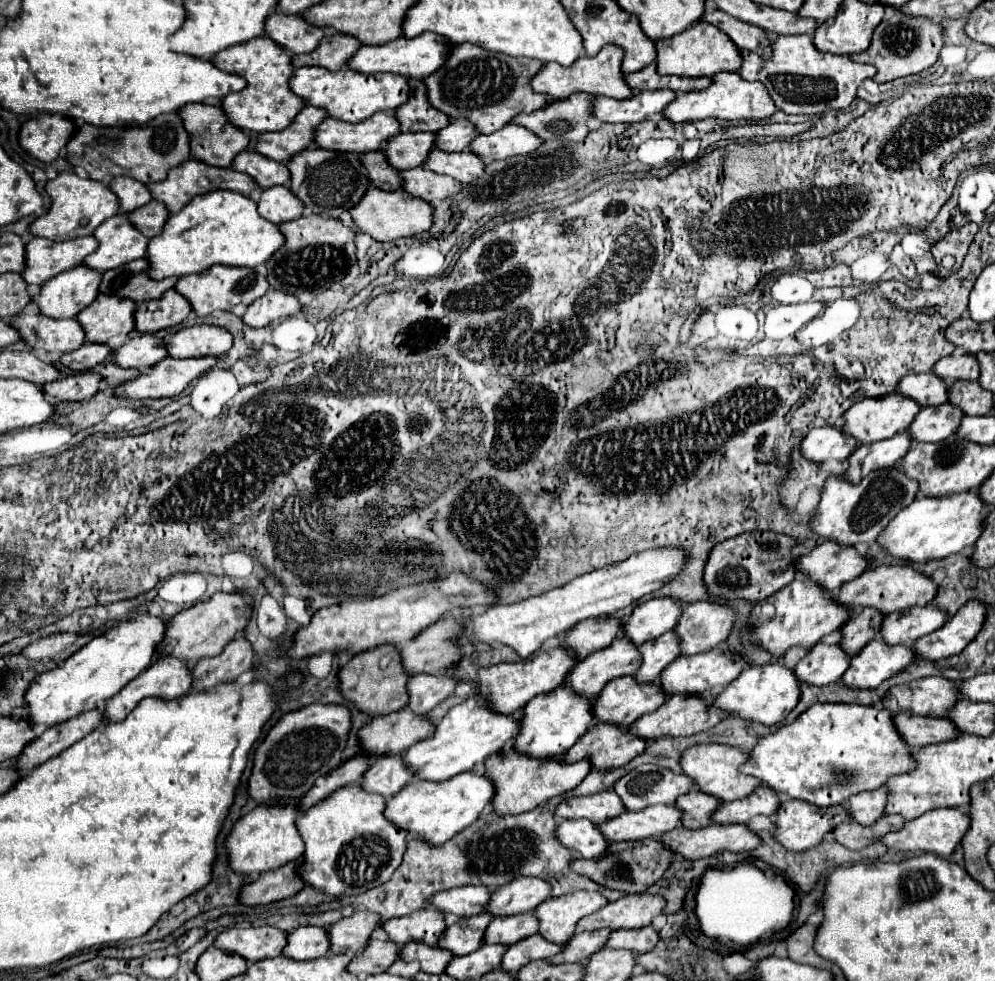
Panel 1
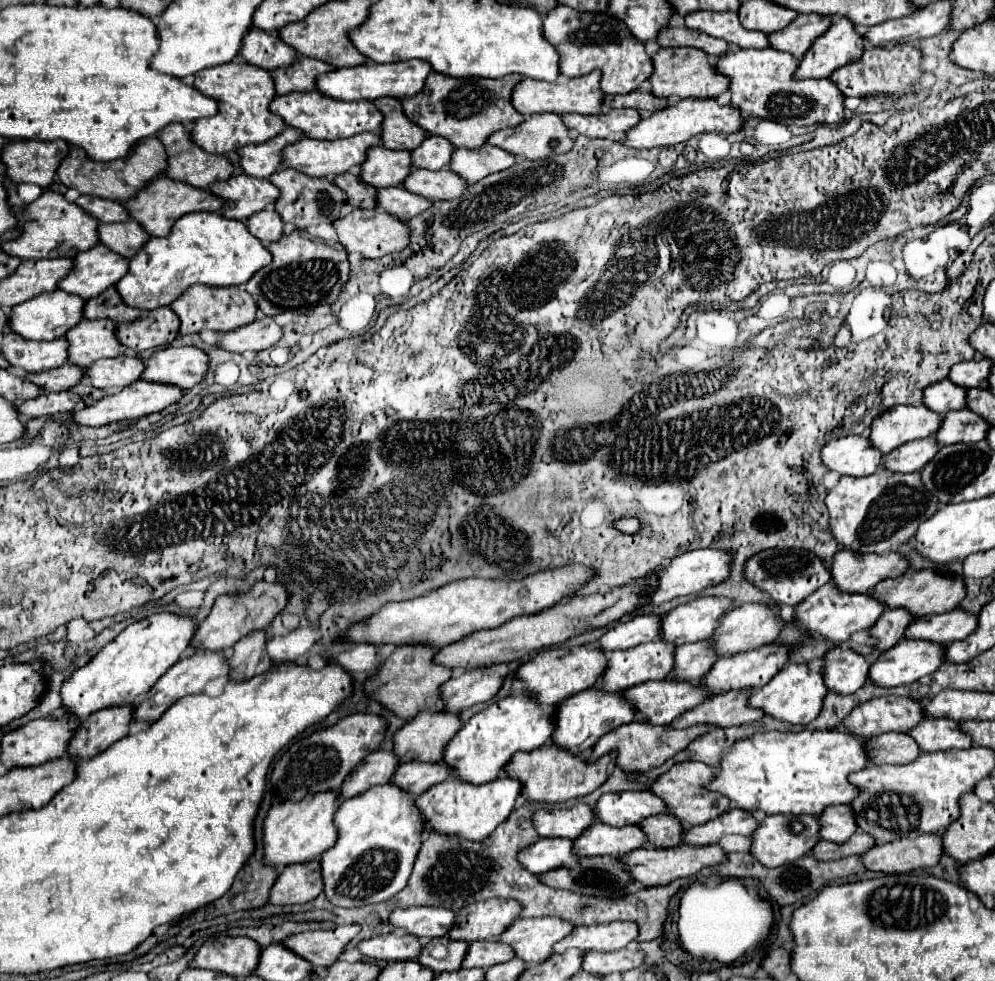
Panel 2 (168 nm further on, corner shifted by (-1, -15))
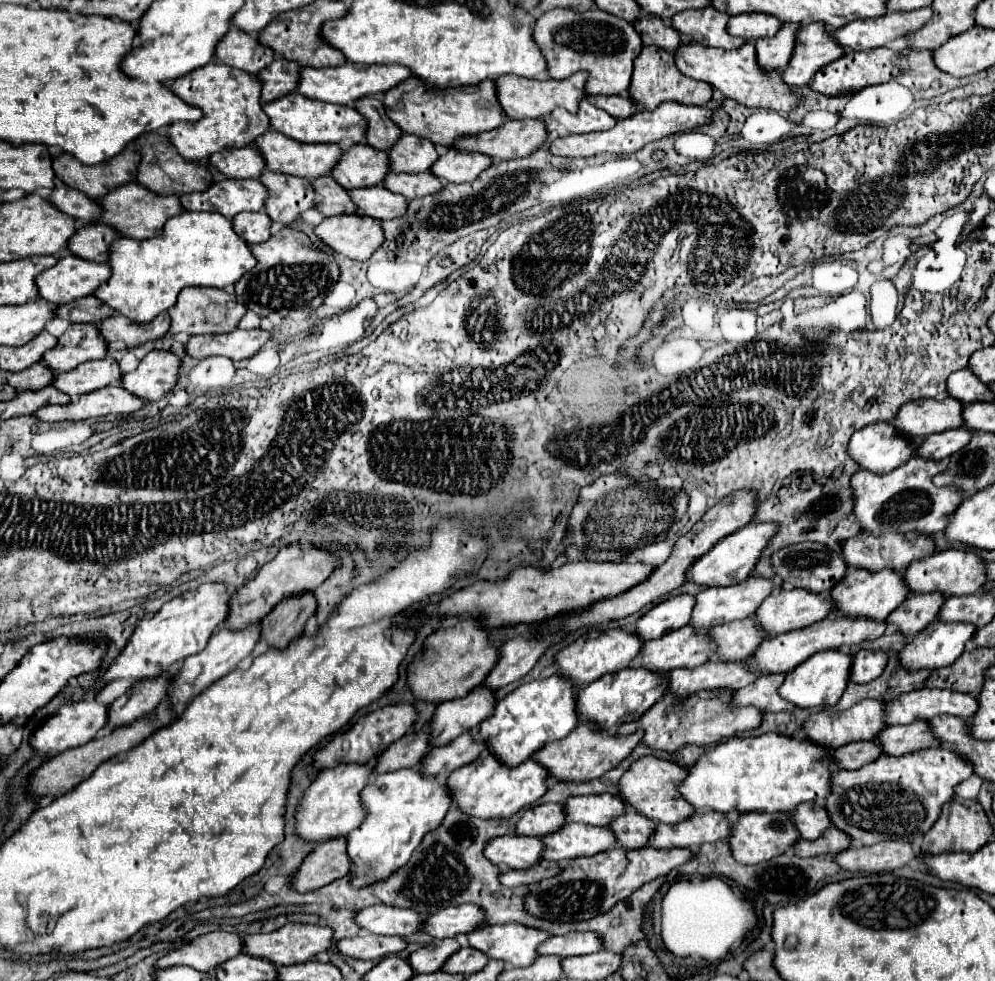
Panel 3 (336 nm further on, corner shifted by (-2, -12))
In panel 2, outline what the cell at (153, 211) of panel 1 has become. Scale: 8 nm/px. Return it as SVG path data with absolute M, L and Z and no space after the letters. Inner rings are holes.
M134 220L118 224L100 224L98 234L102 244L126 258L134 256L138 248L144 248L144 244L150 240L150 234L146 234L142 224L136 224Z

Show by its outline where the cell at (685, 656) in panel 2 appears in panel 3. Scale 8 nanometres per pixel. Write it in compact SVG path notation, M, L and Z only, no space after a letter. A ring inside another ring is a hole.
M745 617L713 627L711 637L715 639L717 655L723 657L723 661L741 661L751 657L771 635L757 625L755 617Z

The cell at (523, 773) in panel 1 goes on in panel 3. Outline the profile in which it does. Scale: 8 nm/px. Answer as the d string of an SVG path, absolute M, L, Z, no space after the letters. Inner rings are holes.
M579 723L571 735L567 735L563 741L553 741L551 745L547 745L547 749L535 753L535 761L539 761L541 765L545 765L549 769L551 775L555 775L561 781L591 781L601 777L603 773L607 773L609 769L617 767L623 759L629 757L629 753L639 745L643 737L643 731L637 731L633 735L619 735L613 737L609 735L605 729L599 729L599 725L593 723Z

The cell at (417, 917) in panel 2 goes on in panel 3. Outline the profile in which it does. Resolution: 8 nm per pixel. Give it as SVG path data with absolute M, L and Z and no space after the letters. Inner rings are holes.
M387 905L363 907L355 915L355 923L375 935L413 935L415 929L419 929L419 921L423 919L417 917L413 909L395 909Z

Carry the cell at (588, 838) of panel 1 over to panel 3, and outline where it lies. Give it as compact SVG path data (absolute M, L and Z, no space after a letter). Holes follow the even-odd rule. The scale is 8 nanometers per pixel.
M503 835L487 841L483 847L483 855L499 865L499 867L511 867L511 869L525 869L527 865L533 865L539 859L539 853L543 851L543 845L539 845L537 837L519 837L519 835Z

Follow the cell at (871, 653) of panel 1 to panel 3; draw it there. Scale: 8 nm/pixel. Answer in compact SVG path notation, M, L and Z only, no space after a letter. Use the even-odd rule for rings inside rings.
M933 621L899 651L901 665L905 669L937 669L951 665L951 661L963 653L965 643L975 631L977 627L971 623Z

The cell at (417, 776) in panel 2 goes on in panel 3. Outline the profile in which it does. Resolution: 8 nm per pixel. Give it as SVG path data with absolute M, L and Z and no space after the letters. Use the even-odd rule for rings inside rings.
M463 733L455 737L449 745L433 747L427 757L421 761L421 771L445 779L455 769L475 761L487 749L487 741L475 741L475 733Z

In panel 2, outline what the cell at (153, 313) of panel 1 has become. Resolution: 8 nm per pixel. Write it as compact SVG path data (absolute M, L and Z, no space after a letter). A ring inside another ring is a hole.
M170 306L156 308L148 312L148 316L138 318L134 322L118 324L116 334L118 340L132 348L134 352L142 352L156 346L170 346L180 330L180 318L172 312Z

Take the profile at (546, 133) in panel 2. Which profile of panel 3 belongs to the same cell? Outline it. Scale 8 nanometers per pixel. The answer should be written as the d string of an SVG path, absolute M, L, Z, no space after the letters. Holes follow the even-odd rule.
M507 119L493 131L459 137L451 147L459 151L483 153L491 159L519 159L531 155L545 141L547 131L539 119Z

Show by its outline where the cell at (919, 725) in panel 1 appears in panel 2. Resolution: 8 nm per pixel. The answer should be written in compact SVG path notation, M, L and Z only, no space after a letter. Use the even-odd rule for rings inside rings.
M886 732L872 738L868 740L868 748L874 764L910 764L922 754L916 740L902 732Z

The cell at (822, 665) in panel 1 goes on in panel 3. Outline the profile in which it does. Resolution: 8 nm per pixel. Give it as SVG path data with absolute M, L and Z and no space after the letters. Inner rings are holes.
M861 649L853 659L851 681L869 683L869 681L877 679L885 671L887 661L889 661L889 657L887 657L885 651L865 651L865 649Z

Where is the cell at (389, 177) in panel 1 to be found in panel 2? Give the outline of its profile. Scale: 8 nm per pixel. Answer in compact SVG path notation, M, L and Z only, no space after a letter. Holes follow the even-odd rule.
M346 172L334 178L334 184L338 184L346 192L346 200L354 208L374 208L376 204L376 188L362 182L356 172Z

